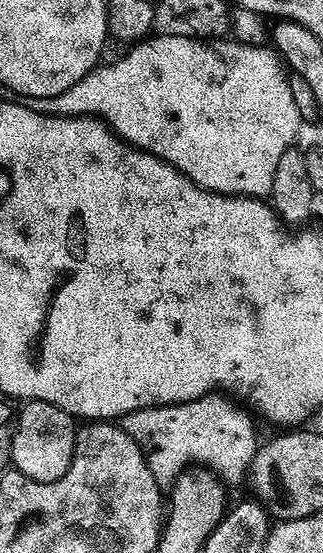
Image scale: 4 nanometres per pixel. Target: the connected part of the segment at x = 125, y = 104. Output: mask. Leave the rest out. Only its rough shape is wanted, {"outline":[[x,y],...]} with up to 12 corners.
{"outline":[[164,33],[39,114],[264,200],[302,119],[263,45]]}

